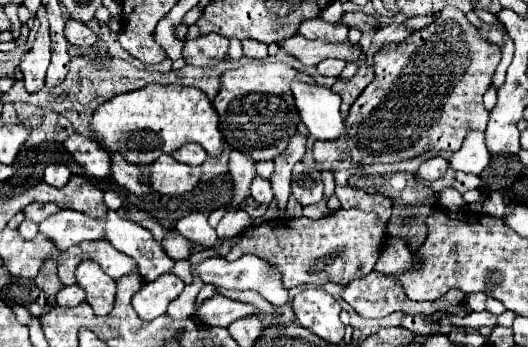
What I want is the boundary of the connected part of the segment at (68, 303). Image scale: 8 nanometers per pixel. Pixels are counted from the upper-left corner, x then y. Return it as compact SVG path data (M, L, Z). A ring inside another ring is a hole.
M69 285L69 287L63 287L59 293L57 293L57 305L59 307L77 307L79 303L85 301L85 291L79 287L79 285Z

